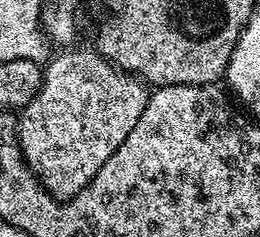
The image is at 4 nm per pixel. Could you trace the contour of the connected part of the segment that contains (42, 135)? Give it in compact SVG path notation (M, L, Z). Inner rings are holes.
M64 50L61 56L53 55L47 61L46 67L43 69L44 80L40 84L40 92L34 94L34 98L25 108L19 109L18 123L16 125L16 138L20 141L20 153L24 156L24 161L28 163L29 168L40 178L41 184L57 198L67 198L69 196L77 196L84 187L91 182L94 174L98 174L98 170L102 170L102 166L106 162L106 158L110 158L110 154L114 154L114 150L118 150L118 146L122 146L122 142L126 142L126 134L130 134L130 130L134 130L134 125L138 123L138 118L142 118L142 110L146 110L146 102L150 95L150 88L145 81L139 76L133 76L130 72L124 72L117 68L110 60L105 60L99 52L89 50L89 52L72 52L76 50Z

